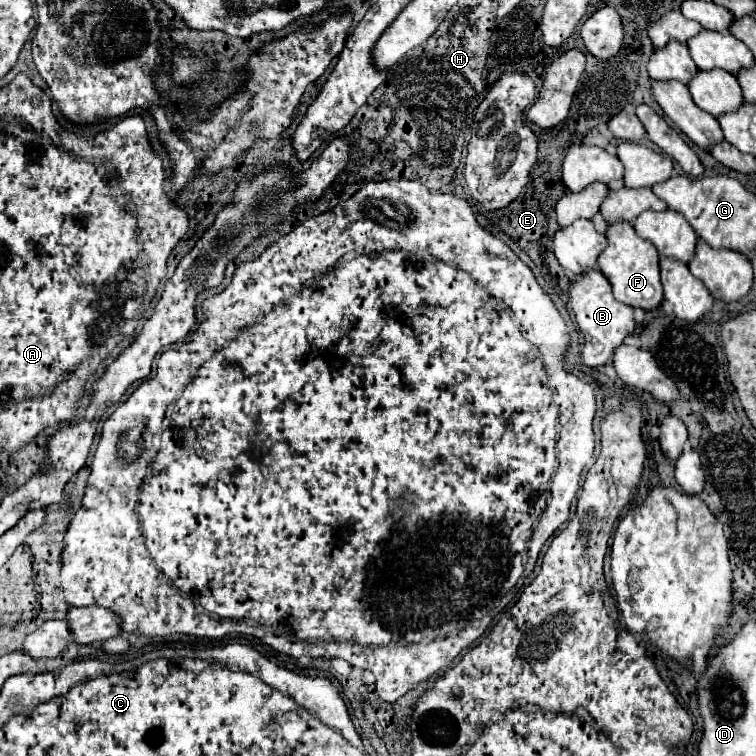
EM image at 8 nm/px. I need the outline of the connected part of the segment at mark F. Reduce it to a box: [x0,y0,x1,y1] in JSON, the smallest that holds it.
[598,222,664,312]

